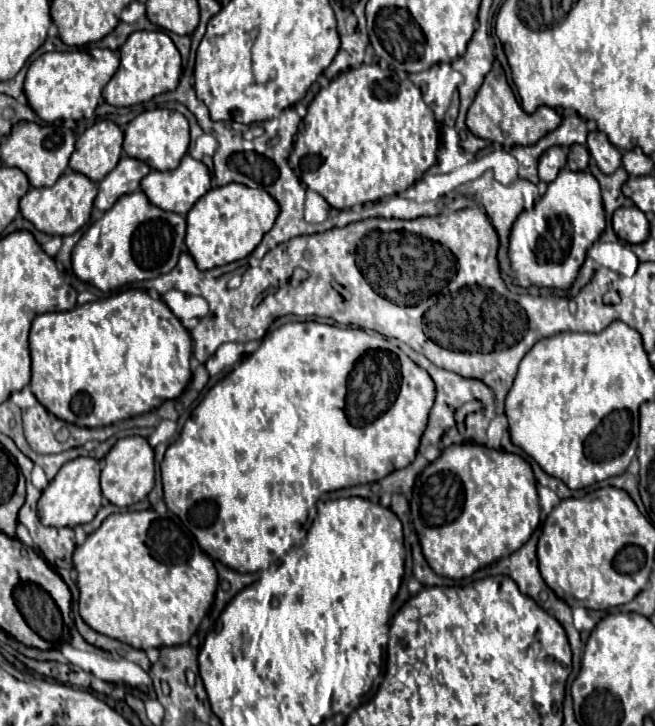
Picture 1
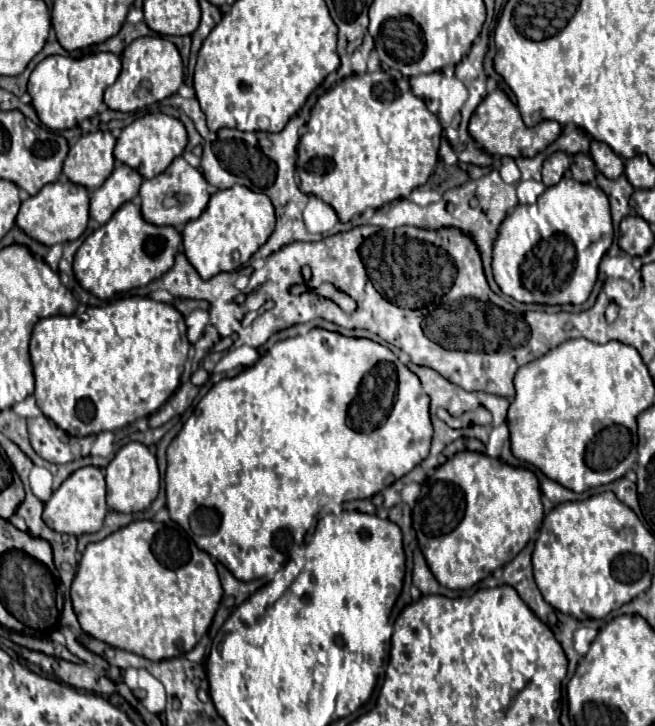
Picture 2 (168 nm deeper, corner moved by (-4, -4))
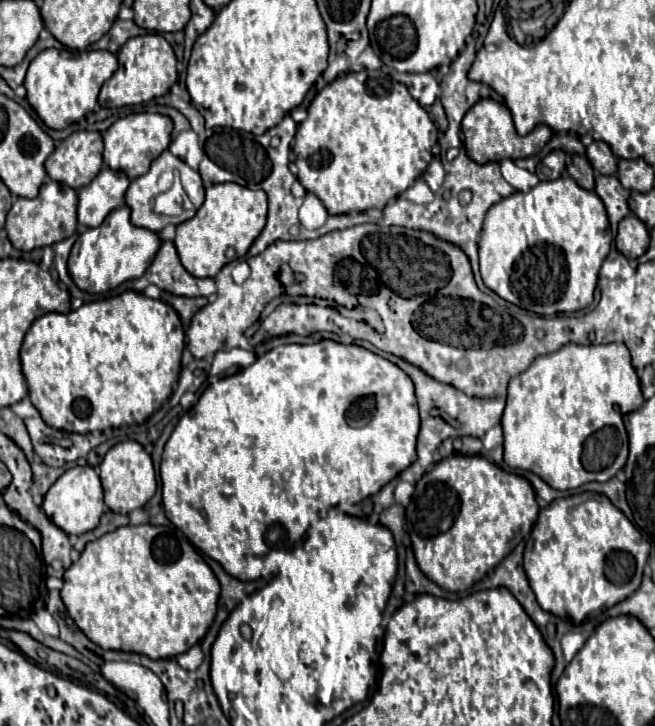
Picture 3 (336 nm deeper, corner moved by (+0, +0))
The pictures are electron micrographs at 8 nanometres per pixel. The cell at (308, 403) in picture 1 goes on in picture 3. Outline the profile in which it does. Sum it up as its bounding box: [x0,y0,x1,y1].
[160,339,420,581]

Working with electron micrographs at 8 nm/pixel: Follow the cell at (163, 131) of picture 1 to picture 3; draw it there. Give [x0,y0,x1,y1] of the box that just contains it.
[104,113,172,179]

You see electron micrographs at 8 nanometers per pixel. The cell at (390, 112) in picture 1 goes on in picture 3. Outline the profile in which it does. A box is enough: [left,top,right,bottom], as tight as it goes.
[292,71,438,215]

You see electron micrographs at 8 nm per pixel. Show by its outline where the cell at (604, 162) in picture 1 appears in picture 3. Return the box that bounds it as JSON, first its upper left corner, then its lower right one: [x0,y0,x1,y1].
[586,141,616,175]

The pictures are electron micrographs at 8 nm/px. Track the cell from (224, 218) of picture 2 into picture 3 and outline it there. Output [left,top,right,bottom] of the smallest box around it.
[174,183,268,277]

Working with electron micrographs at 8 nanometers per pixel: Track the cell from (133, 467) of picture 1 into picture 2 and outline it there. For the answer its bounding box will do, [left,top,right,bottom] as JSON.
[106,441,160,513]

